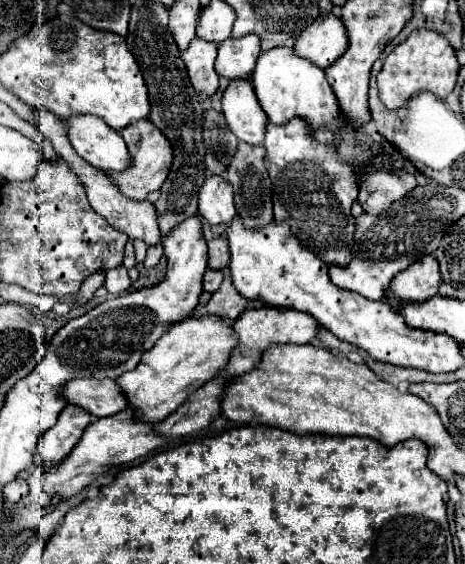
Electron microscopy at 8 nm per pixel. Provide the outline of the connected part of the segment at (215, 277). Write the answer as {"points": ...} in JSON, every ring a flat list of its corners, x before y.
{"points":[[207,269,205,271,205,277,203,277,203,289,209,291,209,293,215,293,223,283,223,271,211,271]]}

